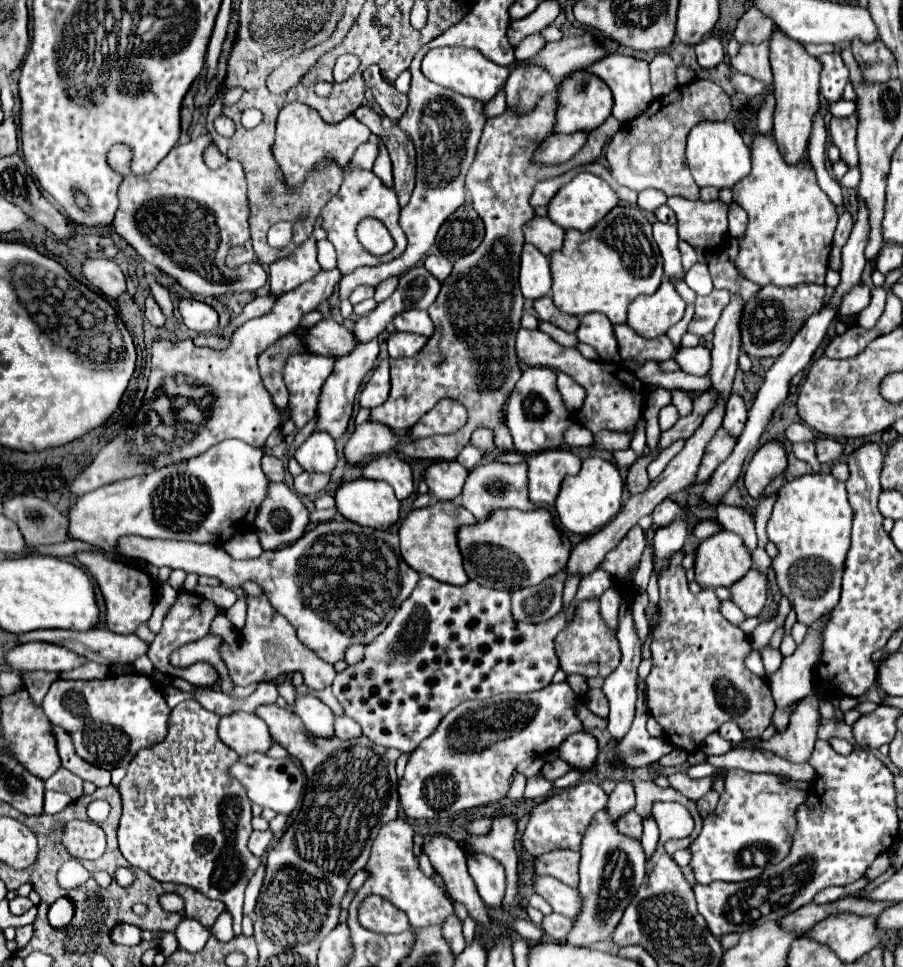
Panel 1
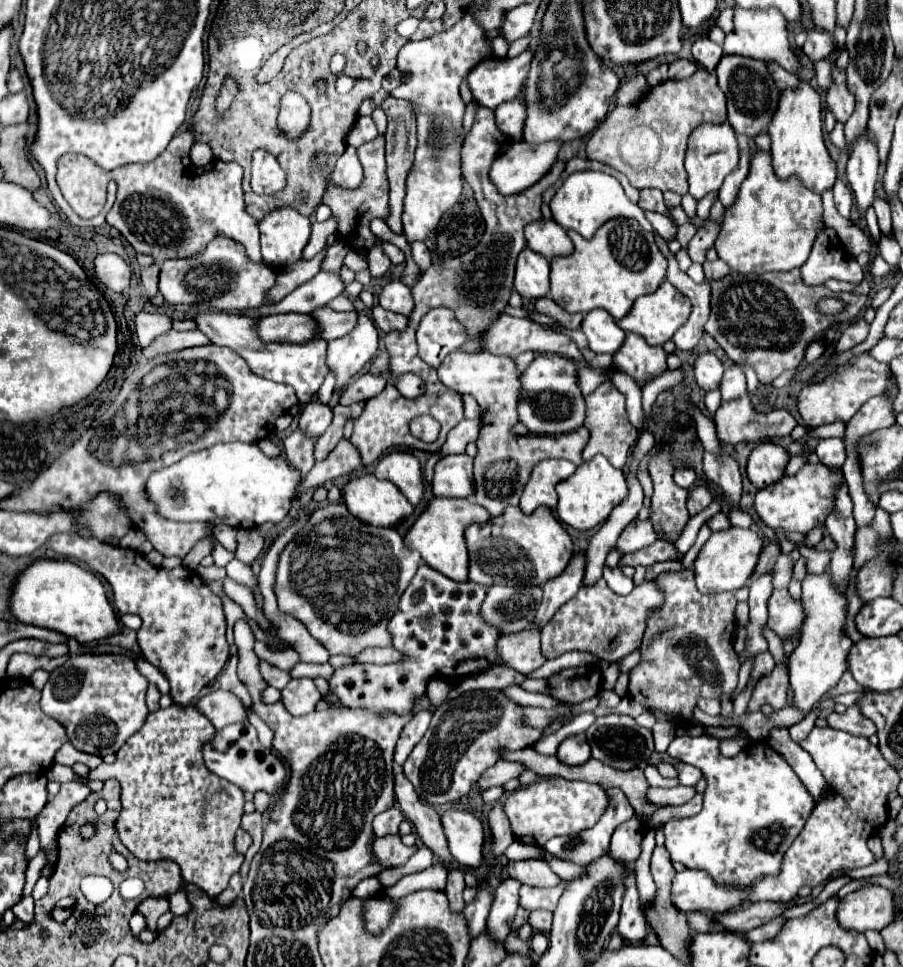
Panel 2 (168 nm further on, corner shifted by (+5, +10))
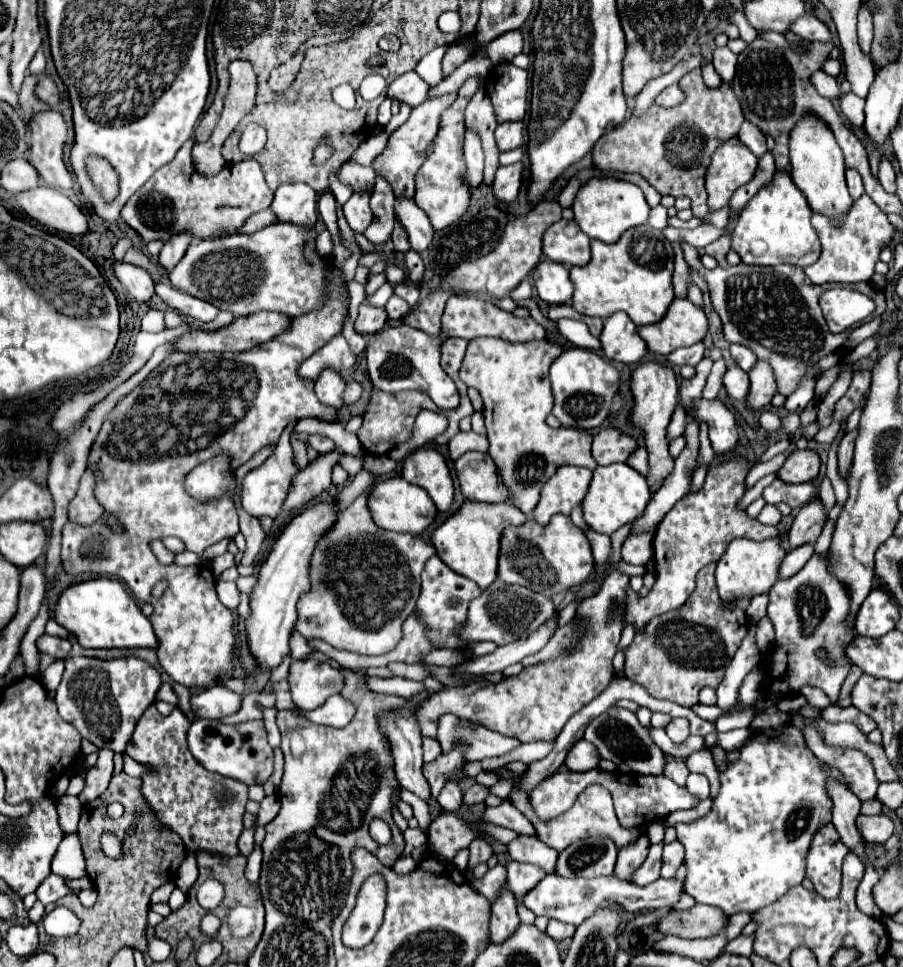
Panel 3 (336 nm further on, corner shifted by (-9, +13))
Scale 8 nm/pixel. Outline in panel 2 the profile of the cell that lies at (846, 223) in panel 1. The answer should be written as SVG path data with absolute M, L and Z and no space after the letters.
M837 180L835 186L833 186L833 194L835 194L835 208L837 208L837 212L839 214L851 214L853 196L851 196L851 190L847 188L847 184Z

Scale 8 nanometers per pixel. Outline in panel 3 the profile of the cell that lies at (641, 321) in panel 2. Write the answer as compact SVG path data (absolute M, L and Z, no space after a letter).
M675 299L663 323L639 327L639 335L655 355L669 355L679 347L691 347L705 339L707 317L689 299Z

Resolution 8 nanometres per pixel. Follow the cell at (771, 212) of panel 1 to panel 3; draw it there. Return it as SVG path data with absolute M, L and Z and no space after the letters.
M775 173L771 185L763 187L741 211L739 223L733 231L733 249L739 253L745 265L779 265L789 263L807 267L819 259L821 243L811 227L811 209L803 193L795 187L793 179L783 173Z

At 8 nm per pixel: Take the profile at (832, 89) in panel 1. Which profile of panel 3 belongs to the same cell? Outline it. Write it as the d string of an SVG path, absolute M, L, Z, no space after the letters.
M809 13L801 15L799 19L795 19L791 23L791 33L799 35L801 39L807 39L807 41L811 41L811 39L827 41L827 39L831 39L827 25L823 25L815 15L809 15Z

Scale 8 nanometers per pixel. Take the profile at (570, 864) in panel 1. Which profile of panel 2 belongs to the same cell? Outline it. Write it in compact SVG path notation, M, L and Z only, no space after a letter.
M515 840L507 850L505 850L505 856L509 860L529 860L529 858L543 858L543 852L541 848L537 846L529 846L529 844L523 844L519 840Z

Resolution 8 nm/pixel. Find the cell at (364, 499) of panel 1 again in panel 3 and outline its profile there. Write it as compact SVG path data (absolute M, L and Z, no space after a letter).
M401 477L375 483L373 491L369 493L369 507L371 507L375 523L385 531L395 531L395 533L421 535L437 517L437 507L427 495L427 491L423 491L417 485L407 483Z

